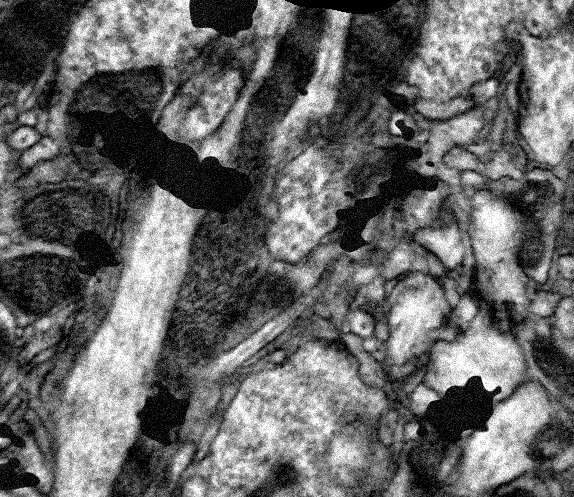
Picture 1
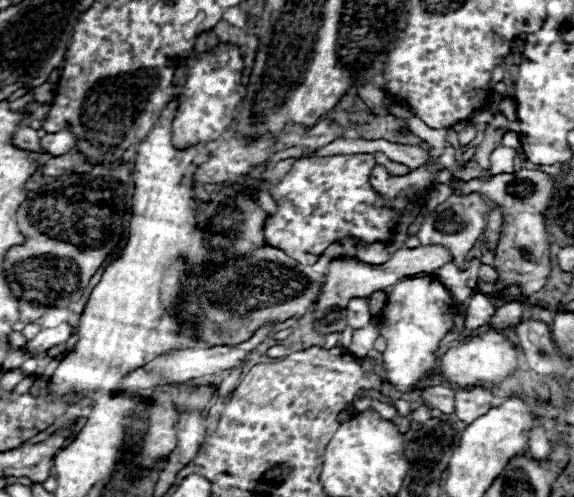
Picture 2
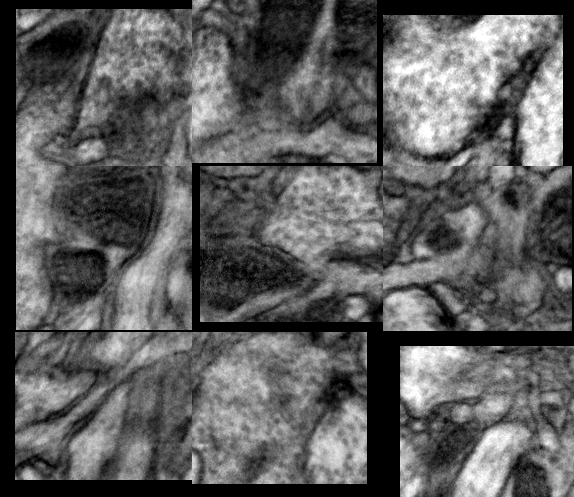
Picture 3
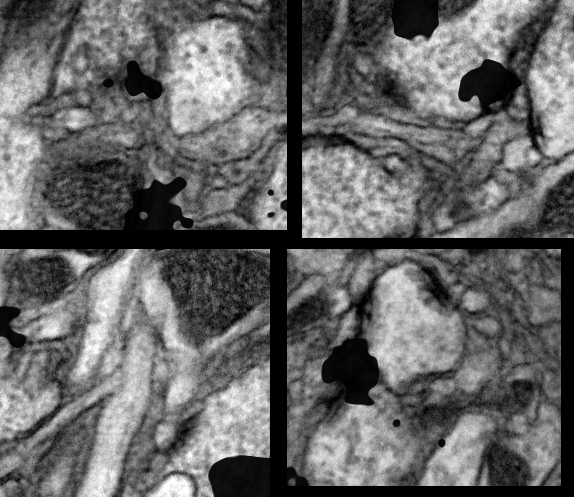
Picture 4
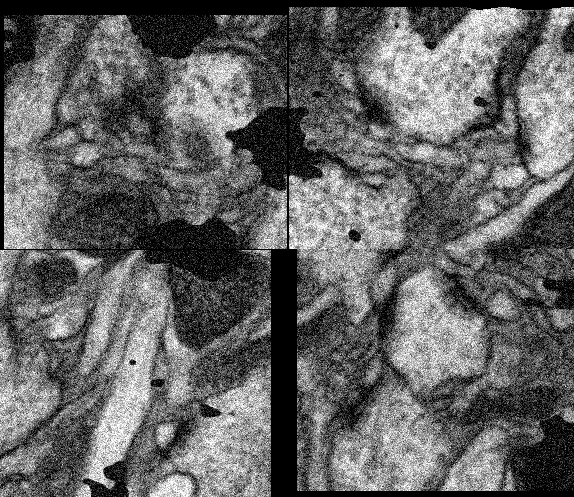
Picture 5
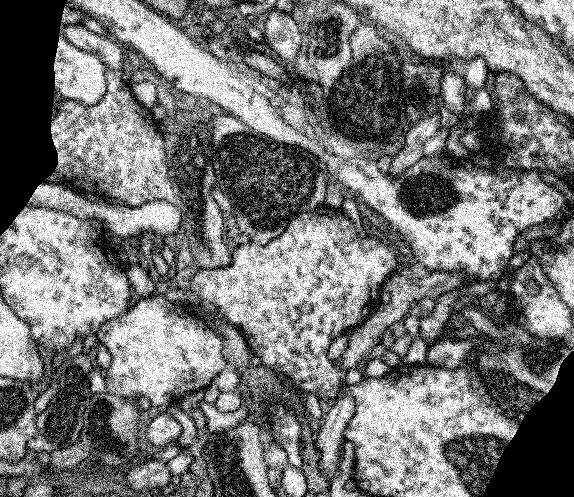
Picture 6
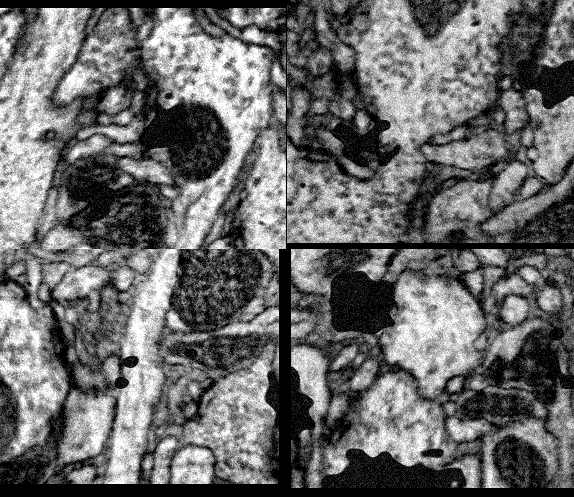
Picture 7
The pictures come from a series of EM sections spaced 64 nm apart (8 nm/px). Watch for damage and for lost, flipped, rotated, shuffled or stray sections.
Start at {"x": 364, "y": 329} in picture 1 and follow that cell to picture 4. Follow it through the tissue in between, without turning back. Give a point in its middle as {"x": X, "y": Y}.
{"x": 339, "y": 203}

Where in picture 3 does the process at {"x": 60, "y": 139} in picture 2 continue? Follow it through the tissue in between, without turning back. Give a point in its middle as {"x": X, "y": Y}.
{"x": 90, "y": 149}

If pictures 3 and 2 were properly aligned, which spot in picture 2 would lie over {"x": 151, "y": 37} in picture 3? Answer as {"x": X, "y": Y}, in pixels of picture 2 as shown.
{"x": 138, "y": 27}

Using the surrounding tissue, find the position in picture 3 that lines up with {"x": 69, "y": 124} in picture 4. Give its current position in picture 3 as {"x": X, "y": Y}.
{"x": 93, "y": 154}

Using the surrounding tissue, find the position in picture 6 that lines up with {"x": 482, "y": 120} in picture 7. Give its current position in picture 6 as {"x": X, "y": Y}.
{"x": 354, "y": 470}

